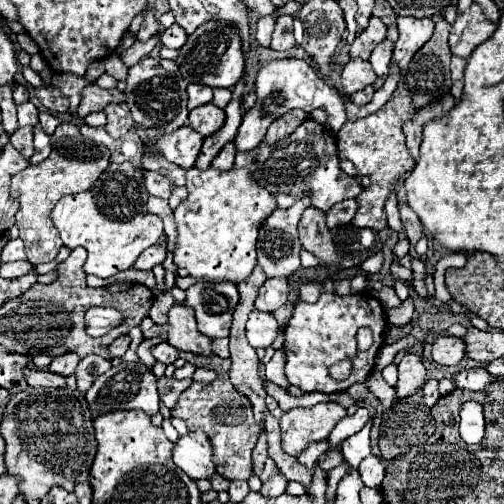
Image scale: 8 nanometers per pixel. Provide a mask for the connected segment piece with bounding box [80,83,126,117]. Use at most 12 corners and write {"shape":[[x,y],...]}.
{"shape":[[96,83],[82,93],[80,117],[104,111],[108,103],[122,103],[124,93]]}

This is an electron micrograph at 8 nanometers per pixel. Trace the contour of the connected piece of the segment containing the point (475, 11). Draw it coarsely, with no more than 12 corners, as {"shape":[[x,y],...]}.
{"shape":[[478,3],[458,13],[450,51],[468,59],[496,31]]}

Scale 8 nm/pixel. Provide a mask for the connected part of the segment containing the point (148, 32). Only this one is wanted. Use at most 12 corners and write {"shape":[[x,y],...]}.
{"shape":[[152,13],[138,31],[138,41],[148,41],[160,33],[160,23]]}

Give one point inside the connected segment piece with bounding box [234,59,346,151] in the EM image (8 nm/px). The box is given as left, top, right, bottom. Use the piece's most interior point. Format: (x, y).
(281, 85)

